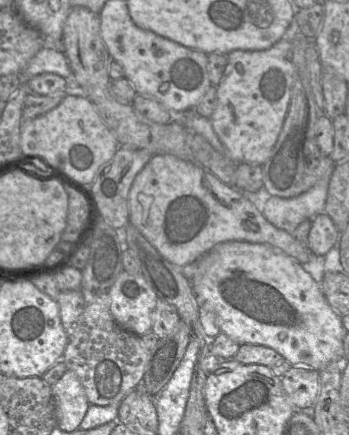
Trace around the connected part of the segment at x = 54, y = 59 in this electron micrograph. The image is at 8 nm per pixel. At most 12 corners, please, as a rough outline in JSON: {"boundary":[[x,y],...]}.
{"boundary":[[42,48],[27,64],[24,80],[51,72],[73,82],[65,53]]}

